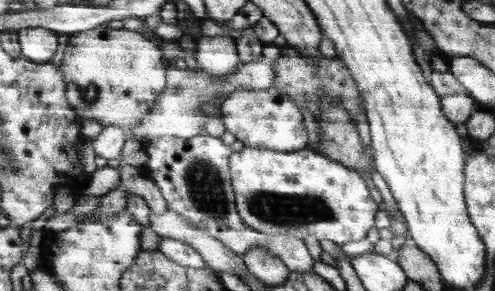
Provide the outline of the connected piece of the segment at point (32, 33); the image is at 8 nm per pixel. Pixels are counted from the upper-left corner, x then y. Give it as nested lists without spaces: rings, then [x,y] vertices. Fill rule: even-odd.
[[[46,27],[19,30],[19,41],[23,56],[40,64],[51,62],[58,50],[58,33]]]

